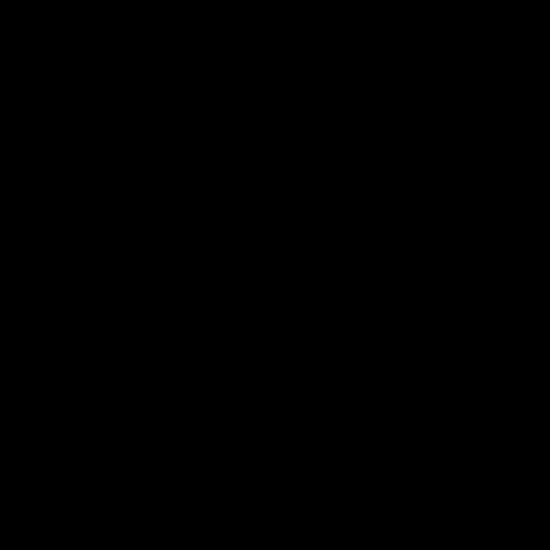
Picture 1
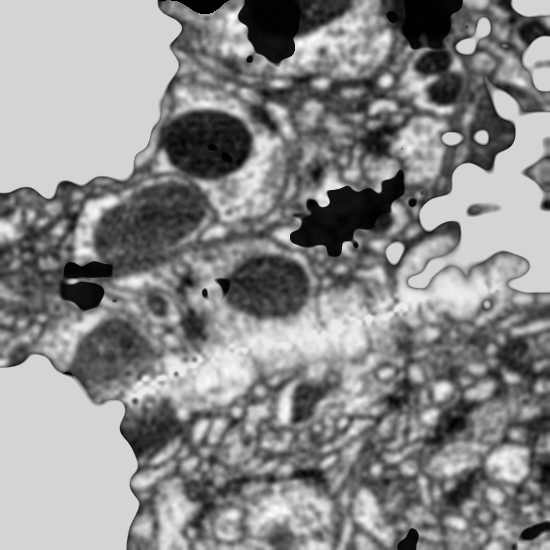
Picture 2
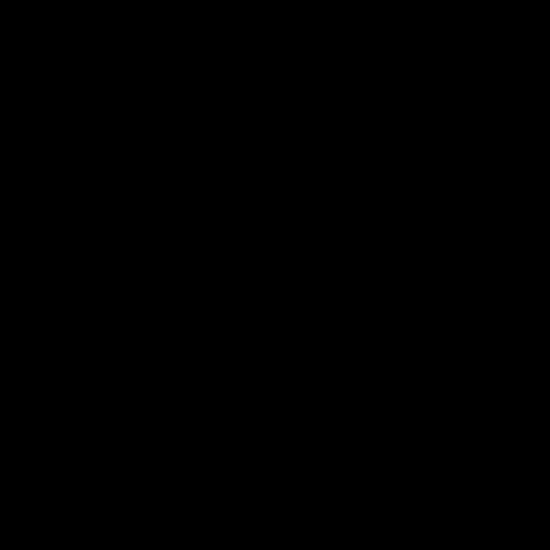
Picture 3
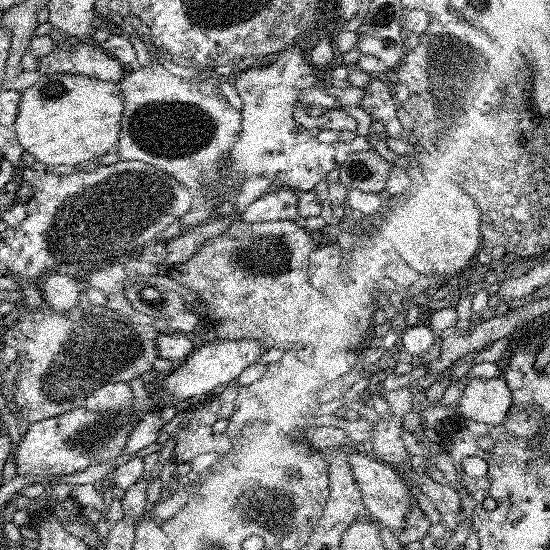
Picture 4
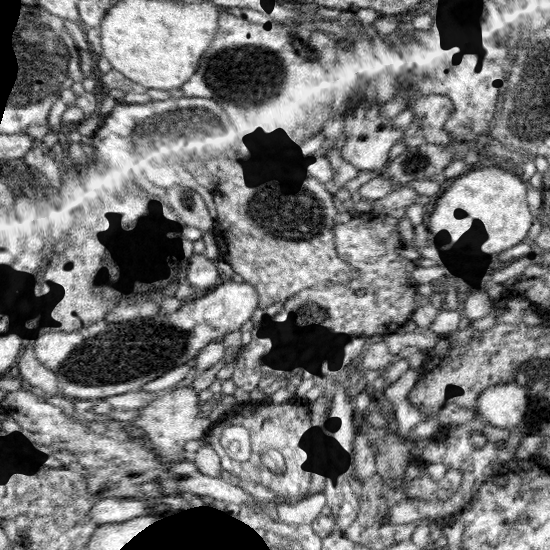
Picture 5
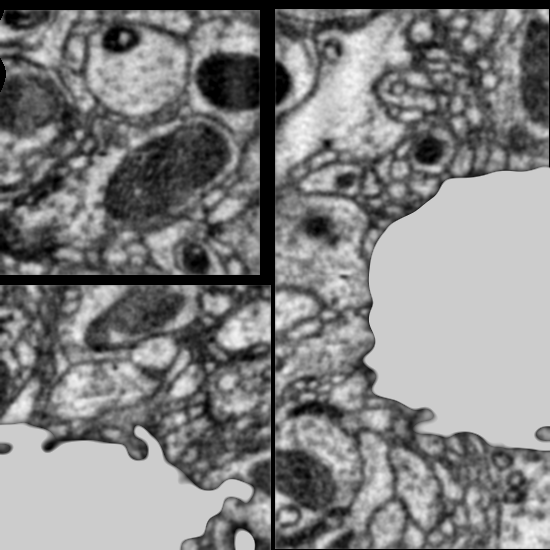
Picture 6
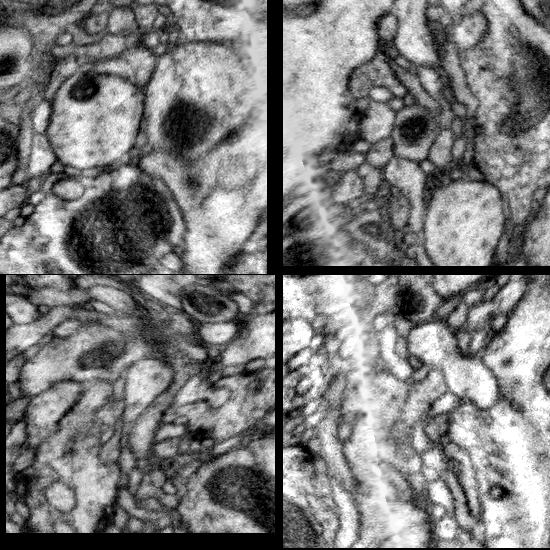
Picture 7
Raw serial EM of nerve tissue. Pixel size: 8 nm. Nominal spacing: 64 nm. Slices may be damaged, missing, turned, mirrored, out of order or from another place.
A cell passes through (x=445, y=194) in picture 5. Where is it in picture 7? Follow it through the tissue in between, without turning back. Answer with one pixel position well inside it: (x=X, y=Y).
(x=463, y=220)

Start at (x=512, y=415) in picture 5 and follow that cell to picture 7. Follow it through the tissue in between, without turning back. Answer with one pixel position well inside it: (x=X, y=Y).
(x=435, y=344)

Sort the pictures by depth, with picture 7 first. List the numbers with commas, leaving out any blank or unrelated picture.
7, 6, 4, 2, 5

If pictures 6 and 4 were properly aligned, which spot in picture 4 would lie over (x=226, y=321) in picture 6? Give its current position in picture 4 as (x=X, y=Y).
(x=187, y=364)

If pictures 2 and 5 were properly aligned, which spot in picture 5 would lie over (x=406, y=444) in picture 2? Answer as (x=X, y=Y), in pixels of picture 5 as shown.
(x=398, y=368)

